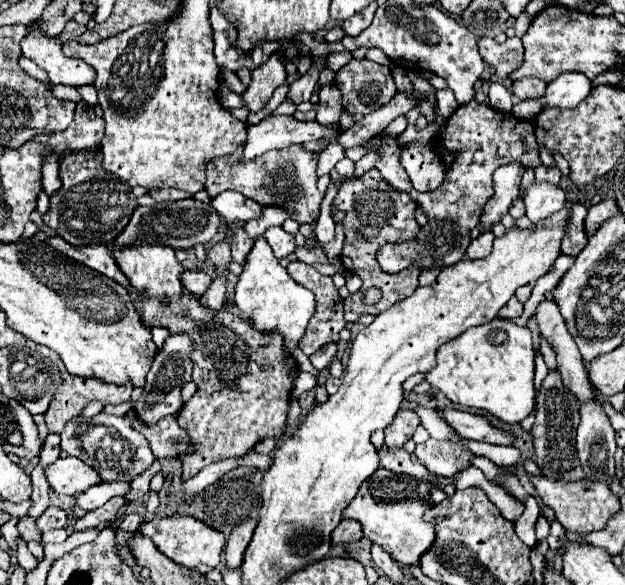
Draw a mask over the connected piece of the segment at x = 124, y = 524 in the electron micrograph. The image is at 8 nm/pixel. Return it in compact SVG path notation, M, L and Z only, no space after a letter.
M127 514L127 516L121 520L119 530L123 530L123 532L137 532L143 522L145 522L145 518L143 518L141 514Z

